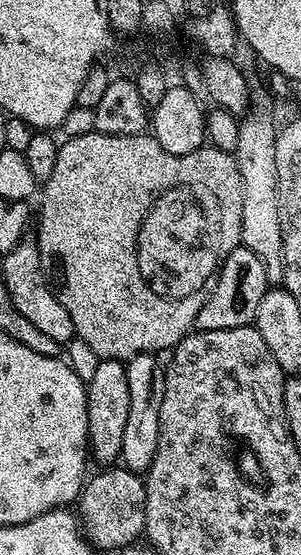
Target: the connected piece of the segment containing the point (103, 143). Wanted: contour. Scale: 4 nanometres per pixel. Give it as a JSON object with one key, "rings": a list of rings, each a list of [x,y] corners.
{"rings":[[[98,131],[87,133],[83,137],[66,138],[58,146],[55,157],[55,170],[51,177],[40,188],[41,216],[36,216],[35,242],[41,251],[42,260],[58,259],[61,262],[61,287],[59,298],[63,309],[71,313],[73,334],[90,347],[98,360],[118,359],[128,361],[134,355],[151,355],[154,353],[172,352],[179,341],[183,341],[190,331],[194,330],[199,309],[213,292],[213,282],[223,261],[236,247],[242,246],[241,226],[243,225],[243,177],[233,153],[220,151],[211,145],[195,149],[195,153],[167,153],[163,145],[153,138],[152,134],[143,135],[104,135]]]}

